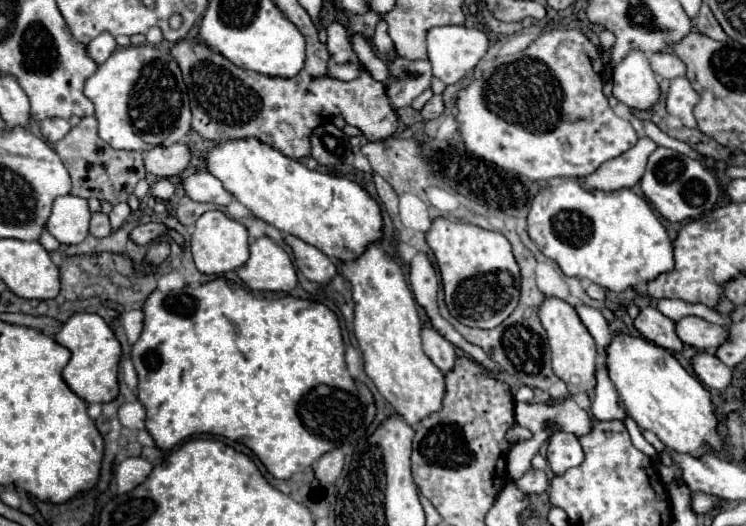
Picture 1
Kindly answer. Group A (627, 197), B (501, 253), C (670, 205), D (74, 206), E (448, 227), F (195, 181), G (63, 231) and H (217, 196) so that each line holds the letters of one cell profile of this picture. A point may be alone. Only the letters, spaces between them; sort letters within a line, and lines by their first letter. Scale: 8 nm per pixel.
A
B E
C
D G
F H

